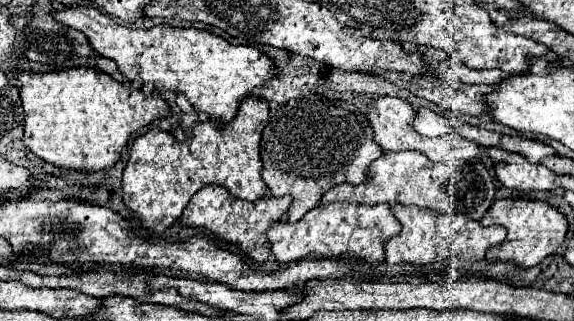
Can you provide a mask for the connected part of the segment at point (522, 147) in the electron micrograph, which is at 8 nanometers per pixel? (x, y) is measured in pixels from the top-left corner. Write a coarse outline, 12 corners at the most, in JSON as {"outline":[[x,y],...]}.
{"outline":[[473,131],[473,141],[523,155],[529,163],[557,151],[537,139]]}

